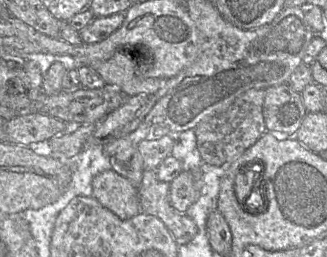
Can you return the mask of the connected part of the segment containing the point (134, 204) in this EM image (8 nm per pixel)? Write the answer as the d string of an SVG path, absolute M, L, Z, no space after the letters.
M112 169L93 178L92 197L121 220L130 219L141 211L138 189Z

